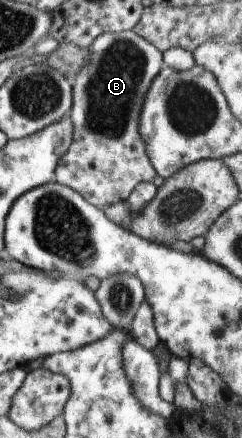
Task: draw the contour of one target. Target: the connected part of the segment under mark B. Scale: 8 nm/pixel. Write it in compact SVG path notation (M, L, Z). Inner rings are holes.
M134 29L119 33L102 33L89 47L90 60L76 75L72 86L72 106L69 111L74 125L72 142L59 160L54 174L56 182L74 189L85 201L98 208L117 202L127 202L131 192L141 182L152 182L157 176L149 161L144 139L138 130L140 111L146 91L163 69L162 53Z

